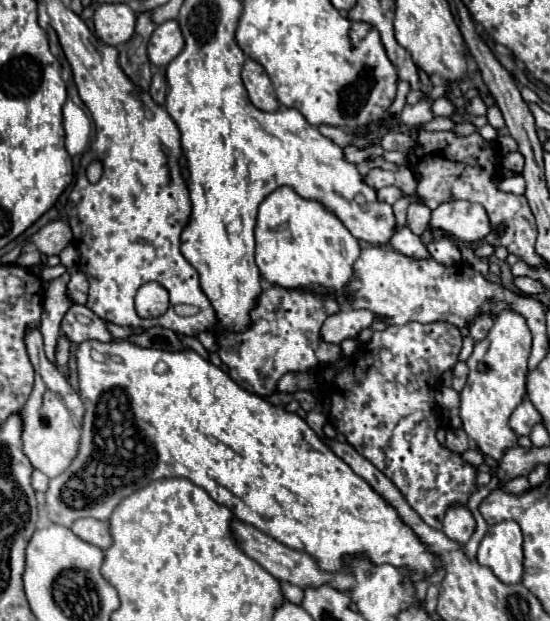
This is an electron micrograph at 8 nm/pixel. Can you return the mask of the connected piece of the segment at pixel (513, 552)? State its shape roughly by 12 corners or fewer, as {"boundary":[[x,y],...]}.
{"boundary":[[492,525],[478,547],[478,563],[504,583],[520,583],[522,531]]}

